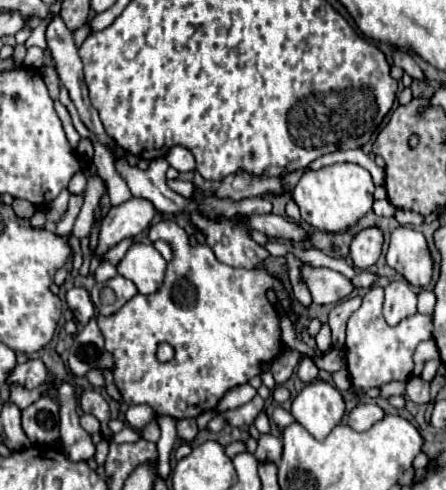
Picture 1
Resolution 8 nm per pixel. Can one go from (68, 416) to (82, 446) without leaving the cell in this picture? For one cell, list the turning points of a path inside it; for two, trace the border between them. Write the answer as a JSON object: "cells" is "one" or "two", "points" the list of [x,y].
{"cells":"one","points":[[74,431]]}

